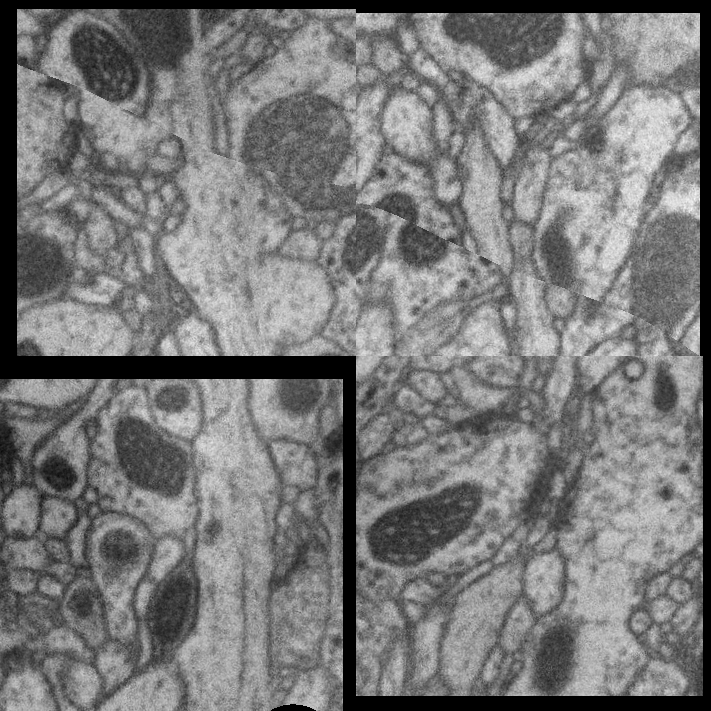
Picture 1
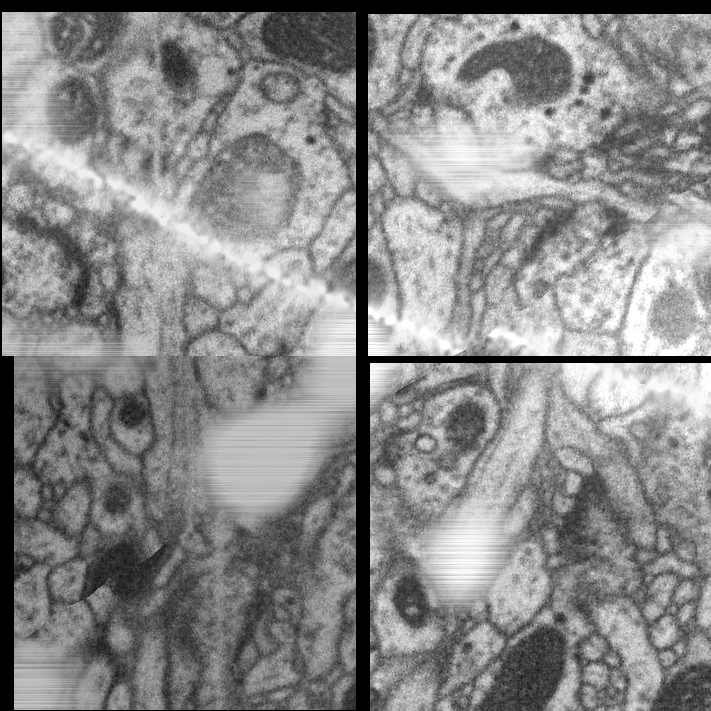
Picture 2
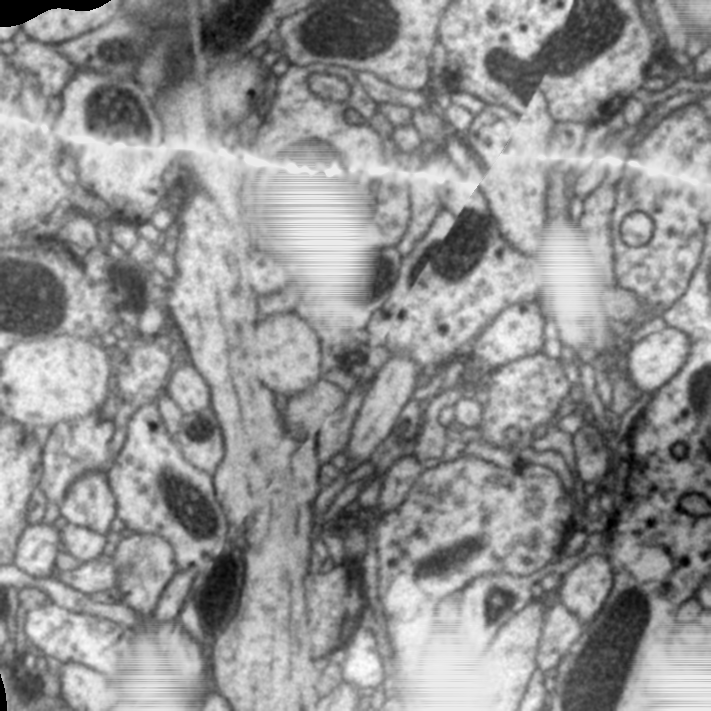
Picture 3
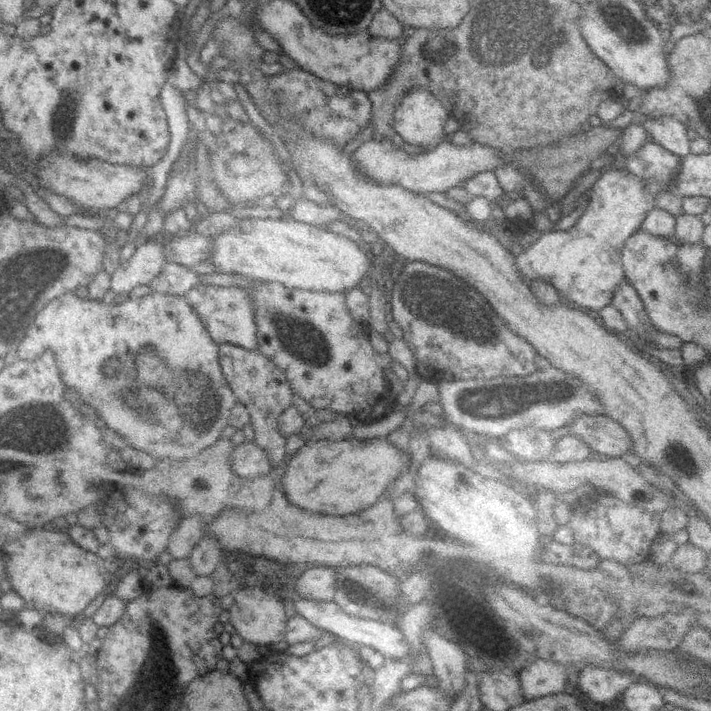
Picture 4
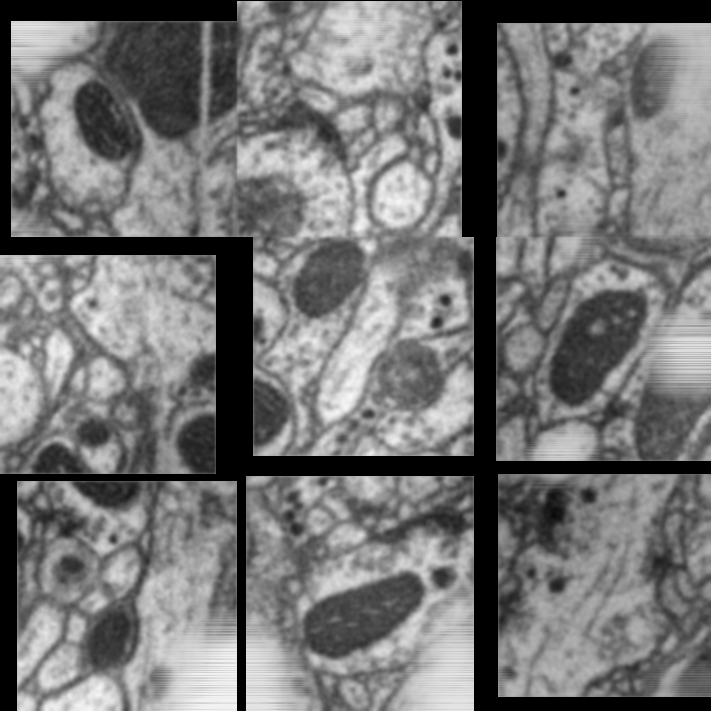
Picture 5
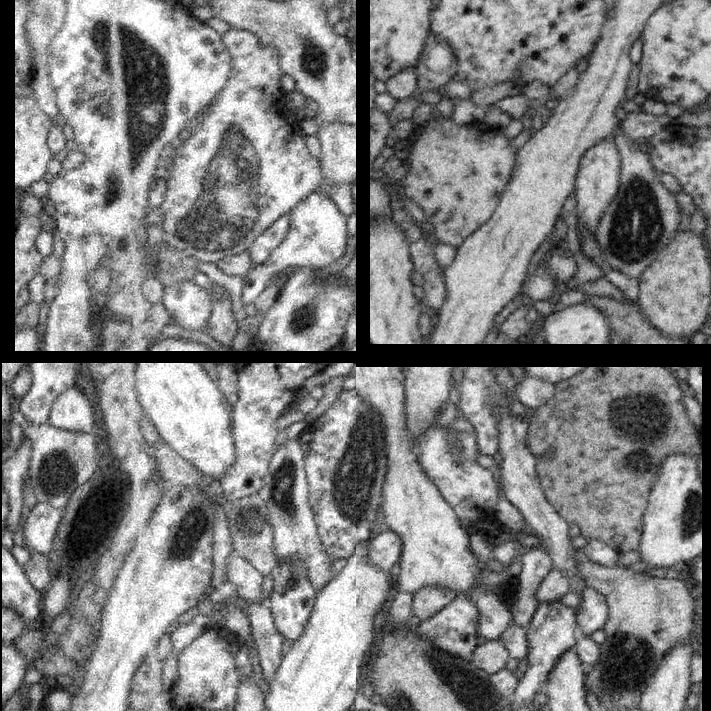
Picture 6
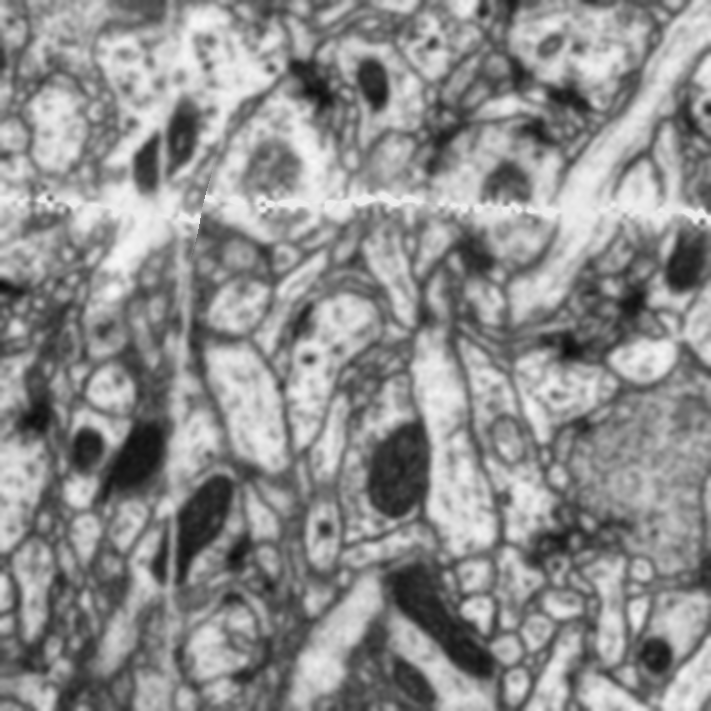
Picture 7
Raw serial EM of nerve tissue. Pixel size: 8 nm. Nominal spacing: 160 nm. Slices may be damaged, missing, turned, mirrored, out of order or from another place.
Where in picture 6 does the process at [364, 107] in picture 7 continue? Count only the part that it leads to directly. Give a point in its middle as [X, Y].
[323, 66]

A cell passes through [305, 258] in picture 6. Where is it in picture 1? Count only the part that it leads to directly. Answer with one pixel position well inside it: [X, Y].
[370, 141]

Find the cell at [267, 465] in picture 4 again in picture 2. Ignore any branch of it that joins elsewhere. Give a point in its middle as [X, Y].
[212, 283]

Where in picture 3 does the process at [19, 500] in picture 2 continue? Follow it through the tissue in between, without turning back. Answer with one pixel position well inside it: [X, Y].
[88, 503]

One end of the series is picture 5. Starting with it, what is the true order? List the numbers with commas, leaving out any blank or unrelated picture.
5, 1, 3, 2, 4, 6, 7

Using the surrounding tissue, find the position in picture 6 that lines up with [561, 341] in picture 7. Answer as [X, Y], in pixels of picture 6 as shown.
[516, 316]

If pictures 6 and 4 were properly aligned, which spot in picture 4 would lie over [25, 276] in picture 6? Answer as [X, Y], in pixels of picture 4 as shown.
[196, 604]

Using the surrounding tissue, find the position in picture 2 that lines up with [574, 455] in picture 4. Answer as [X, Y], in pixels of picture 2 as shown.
[337, 595]

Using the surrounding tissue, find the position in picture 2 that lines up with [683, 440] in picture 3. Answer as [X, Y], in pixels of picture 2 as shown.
[619, 483]

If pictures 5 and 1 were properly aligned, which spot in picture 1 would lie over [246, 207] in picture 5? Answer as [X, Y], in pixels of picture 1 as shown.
[276, 136]

